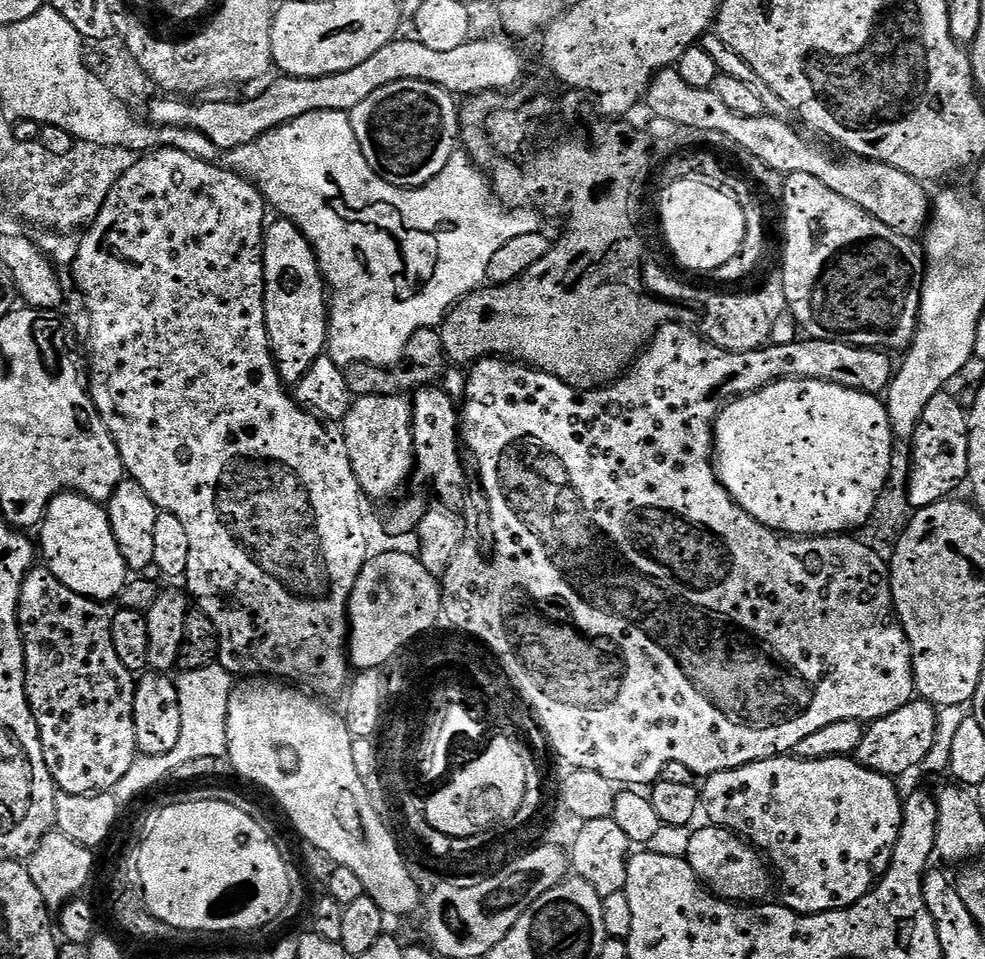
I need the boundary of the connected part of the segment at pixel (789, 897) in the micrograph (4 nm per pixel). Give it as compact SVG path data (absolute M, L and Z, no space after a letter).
M795 754L775 756L769 760L750 762L741 768L719 772L707 777L702 784L702 812L708 815L713 825L718 828L728 828L737 836L749 841L753 848L759 850L770 861L771 867L780 871L780 896L785 908L801 912L804 916L813 916L823 912L833 912L839 908L849 908L862 897L869 895L876 884L876 879L883 877L891 861L895 842L899 838L900 824L903 822L902 793L896 789L897 781L891 776L883 776L866 766L852 756L831 756L821 760L801 760Z

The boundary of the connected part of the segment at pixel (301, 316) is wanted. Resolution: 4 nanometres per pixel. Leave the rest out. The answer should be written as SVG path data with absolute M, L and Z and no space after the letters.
M283 218L269 223L264 229L264 313L266 314L266 330L268 345L272 347L272 356L276 359L276 369L285 385L295 386L314 366L319 356L325 355L328 338L328 309L330 307L330 292L320 272L320 263L316 260L316 251L310 242L298 230L294 222Z

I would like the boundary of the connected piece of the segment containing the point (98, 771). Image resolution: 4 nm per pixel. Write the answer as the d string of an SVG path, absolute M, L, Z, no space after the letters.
M34 566L28 571L22 582L22 590L18 598L18 626L24 643L24 685L28 695L28 704L32 708L42 742L42 758L46 762L46 770L50 770L50 778L55 782L57 789L75 796L112 792L118 786L118 782L122 782L123 776L128 773L132 763L138 759L136 735L134 734L134 694L137 677L130 670L126 670L126 666L122 666L122 661L118 659L118 654L114 650L114 638L110 638L112 617L109 609L104 608L107 607L101 601L91 600L89 596L78 594L70 590L70 586L62 586L62 582L54 578L52 571L43 566Z

